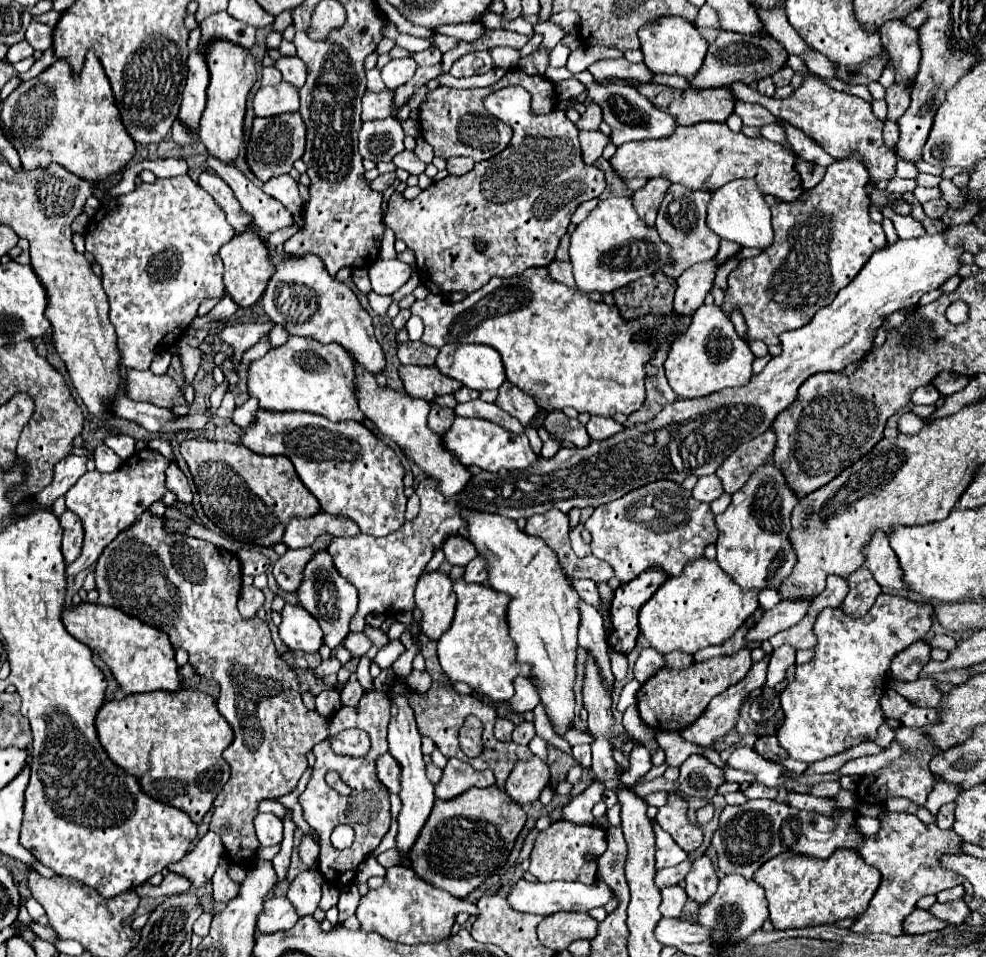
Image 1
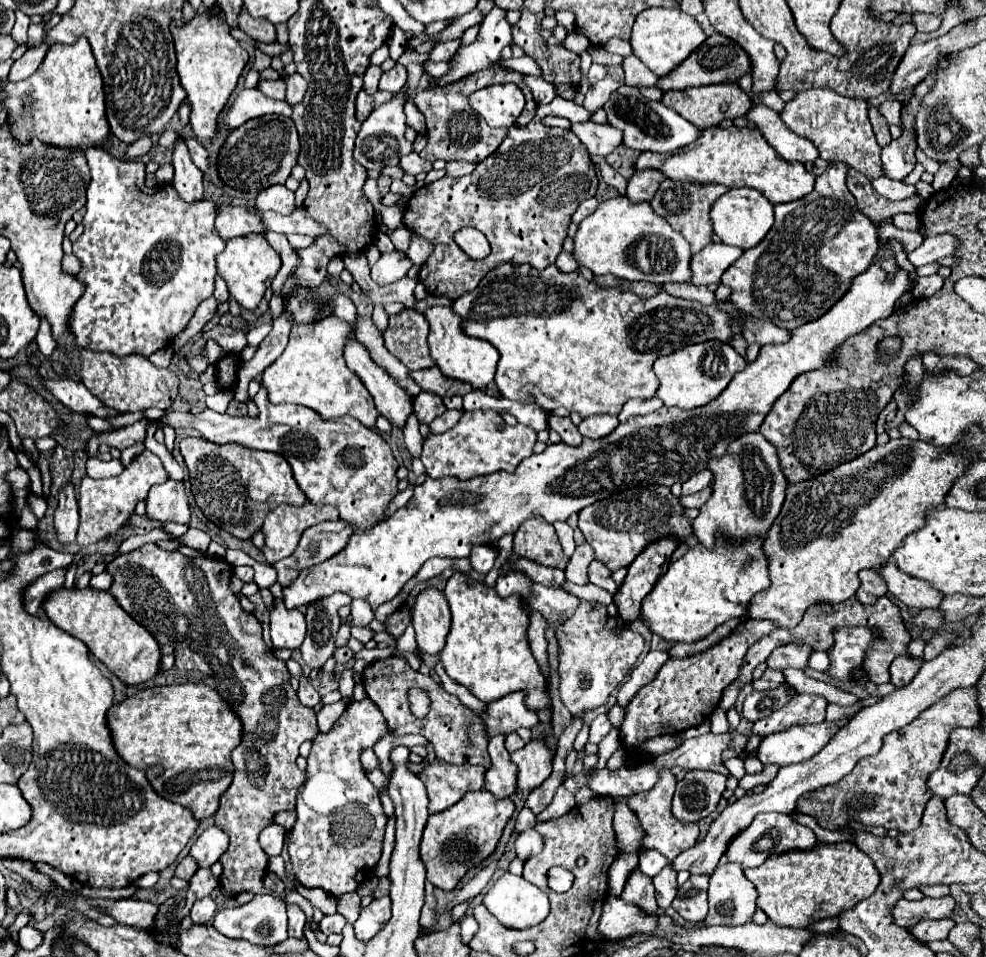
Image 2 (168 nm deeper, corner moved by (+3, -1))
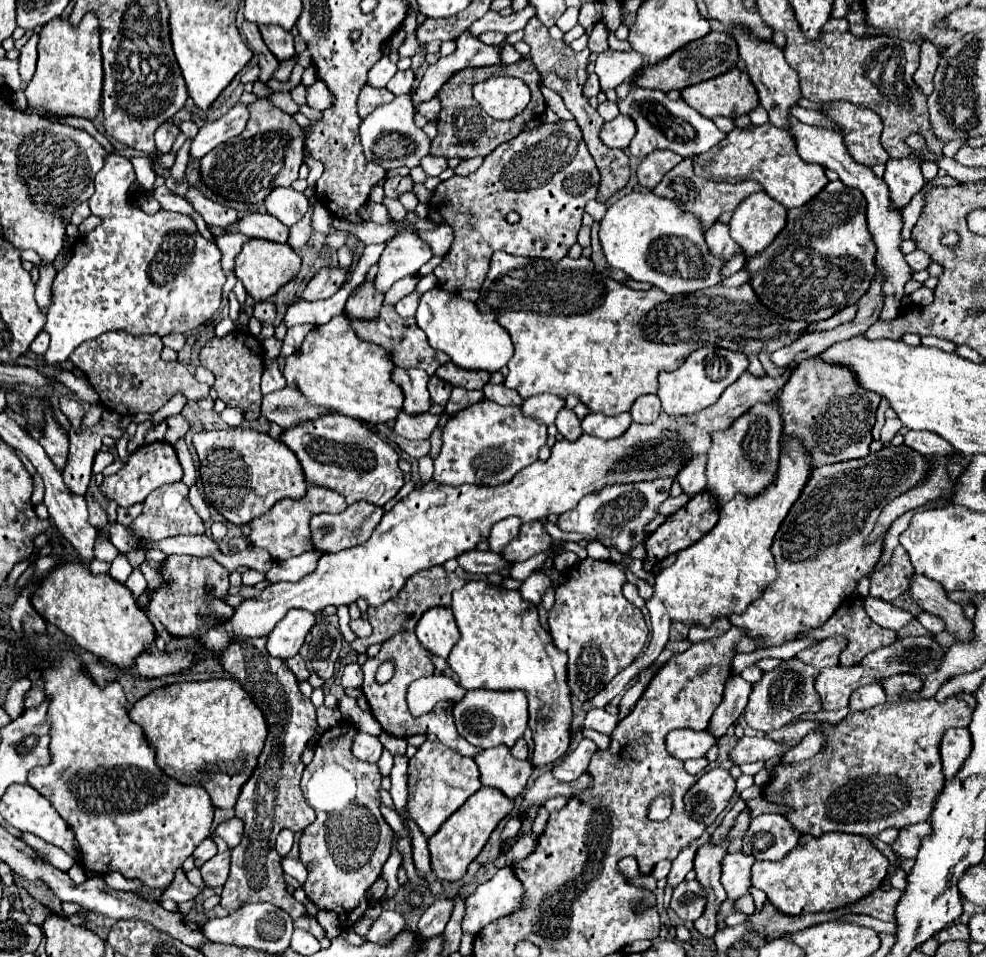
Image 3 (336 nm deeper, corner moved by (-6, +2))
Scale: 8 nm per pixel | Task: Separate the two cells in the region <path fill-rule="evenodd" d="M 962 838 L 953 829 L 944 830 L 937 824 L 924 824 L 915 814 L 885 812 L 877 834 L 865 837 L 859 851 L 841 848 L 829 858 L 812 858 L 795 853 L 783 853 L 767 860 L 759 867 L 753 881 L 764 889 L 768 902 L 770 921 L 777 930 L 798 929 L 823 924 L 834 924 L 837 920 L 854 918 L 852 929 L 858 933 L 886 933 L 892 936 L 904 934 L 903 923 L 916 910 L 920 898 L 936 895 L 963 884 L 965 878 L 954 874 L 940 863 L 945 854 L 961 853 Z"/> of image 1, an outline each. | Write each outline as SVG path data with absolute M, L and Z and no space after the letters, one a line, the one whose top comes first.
M885 812L877 834L865 837L859 854L866 864L880 873L879 888L869 901L868 909L858 915L852 929L858 933L904 934L903 923L916 910L920 898L936 895L963 884L965 878L954 874L940 863L945 854L961 853L962 838L953 829L944 830L937 824L924 824L915 814Z
M841 848L824 859L795 853L779 854L759 867L753 881L764 889L775 929L788 930L835 925L844 918L858 919L879 888L880 873L865 863L859 851Z

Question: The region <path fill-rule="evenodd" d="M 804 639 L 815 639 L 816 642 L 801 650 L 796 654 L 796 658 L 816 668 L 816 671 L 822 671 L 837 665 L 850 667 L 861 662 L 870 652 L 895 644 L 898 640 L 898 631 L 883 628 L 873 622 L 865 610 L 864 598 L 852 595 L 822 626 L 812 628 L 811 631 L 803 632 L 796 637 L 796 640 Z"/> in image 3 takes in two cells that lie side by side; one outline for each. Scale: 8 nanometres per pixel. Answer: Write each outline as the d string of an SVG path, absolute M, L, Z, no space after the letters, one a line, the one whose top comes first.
M852 595L850 599L845 600L842 606L833 612L833 615L817 628L812 628L811 631L803 632L796 637L796 640L815 639L823 640L829 637L840 637L844 639L844 650L839 655L839 665L850 667L861 660L866 659L870 652L875 652L879 648L891 646L898 640L898 631L883 628L879 624L873 622L865 610L864 598L858 595Z
M840 637L824 638L801 650L796 658L816 668L816 671L826 670L839 665L839 655L844 650L844 645L845 641Z

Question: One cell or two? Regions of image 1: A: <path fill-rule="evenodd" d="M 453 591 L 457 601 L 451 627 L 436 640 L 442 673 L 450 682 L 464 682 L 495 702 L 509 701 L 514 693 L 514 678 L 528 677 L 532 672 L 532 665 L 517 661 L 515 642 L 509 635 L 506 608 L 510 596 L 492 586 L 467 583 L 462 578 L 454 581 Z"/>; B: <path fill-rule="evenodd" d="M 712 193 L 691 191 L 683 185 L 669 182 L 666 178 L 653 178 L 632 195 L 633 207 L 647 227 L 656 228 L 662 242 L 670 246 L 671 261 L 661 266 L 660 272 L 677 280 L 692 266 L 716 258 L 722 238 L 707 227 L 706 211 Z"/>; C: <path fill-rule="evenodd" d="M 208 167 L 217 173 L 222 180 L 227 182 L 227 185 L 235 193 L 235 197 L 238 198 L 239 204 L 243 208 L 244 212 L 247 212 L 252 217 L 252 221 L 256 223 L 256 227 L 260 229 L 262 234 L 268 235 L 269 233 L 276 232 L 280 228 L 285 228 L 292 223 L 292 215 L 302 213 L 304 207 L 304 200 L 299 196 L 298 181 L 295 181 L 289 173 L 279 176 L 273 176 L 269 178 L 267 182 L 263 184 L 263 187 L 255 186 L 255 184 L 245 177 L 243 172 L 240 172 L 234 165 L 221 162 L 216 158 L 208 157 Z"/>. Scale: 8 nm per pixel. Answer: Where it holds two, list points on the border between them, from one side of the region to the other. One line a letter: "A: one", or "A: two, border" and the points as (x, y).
A: one
B: two, border (672, 183), (657, 207), (655, 226)
C: two, border (261, 189), (274, 197), (291, 215)

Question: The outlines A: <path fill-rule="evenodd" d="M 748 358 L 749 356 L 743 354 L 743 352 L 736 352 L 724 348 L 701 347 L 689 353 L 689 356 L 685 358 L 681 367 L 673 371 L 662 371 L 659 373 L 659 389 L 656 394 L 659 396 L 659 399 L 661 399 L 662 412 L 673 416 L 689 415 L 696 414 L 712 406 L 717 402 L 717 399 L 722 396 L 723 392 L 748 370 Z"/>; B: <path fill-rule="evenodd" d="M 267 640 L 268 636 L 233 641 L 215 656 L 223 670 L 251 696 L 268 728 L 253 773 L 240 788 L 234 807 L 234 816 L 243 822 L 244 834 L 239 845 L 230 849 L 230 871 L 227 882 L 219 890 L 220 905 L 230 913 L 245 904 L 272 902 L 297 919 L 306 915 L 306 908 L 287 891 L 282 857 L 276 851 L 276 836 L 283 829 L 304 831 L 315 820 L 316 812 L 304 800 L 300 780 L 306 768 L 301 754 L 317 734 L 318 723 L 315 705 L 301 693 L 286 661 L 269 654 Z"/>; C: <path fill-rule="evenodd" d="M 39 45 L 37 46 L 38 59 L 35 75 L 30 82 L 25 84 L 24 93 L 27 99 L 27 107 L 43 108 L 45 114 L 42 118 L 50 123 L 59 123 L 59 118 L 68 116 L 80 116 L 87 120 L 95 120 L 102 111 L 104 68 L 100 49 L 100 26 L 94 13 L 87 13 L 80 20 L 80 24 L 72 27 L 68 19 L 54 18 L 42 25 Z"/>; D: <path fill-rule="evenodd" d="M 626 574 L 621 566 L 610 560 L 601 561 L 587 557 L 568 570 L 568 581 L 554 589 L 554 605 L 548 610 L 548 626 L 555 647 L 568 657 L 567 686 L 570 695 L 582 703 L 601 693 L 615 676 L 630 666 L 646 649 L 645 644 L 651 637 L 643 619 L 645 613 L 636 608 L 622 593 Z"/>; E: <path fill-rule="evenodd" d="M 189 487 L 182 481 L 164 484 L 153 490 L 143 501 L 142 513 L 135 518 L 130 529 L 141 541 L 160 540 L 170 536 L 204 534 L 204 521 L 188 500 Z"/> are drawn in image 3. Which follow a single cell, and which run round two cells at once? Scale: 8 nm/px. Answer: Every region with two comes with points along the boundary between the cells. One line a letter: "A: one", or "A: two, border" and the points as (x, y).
A: one
B: one
C: one
D: one
E: one

